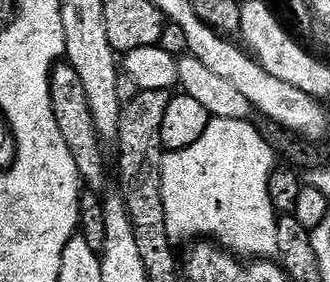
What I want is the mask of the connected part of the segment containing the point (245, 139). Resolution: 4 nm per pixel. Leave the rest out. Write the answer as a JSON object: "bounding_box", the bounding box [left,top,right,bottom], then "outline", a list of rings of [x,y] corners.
{"bounding_box":[159,118,278,260],"outline":[[[212,118],[209,128],[205,128],[205,133],[201,135],[201,140],[197,140],[197,144],[189,144],[189,148],[184,150],[170,151],[164,157],[159,172],[159,188],[163,197],[165,228],[168,230],[170,239],[176,243],[183,242],[182,244],[190,243],[192,240],[214,240],[223,249],[230,250],[232,254],[242,256],[247,260],[271,260],[278,255],[277,213],[269,198],[269,178],[272,171],[276,169],[277,155],[268,144],[267,139],[263,137],[260,127],[251,125],[250,121],[242,122],[241,120]]]}

